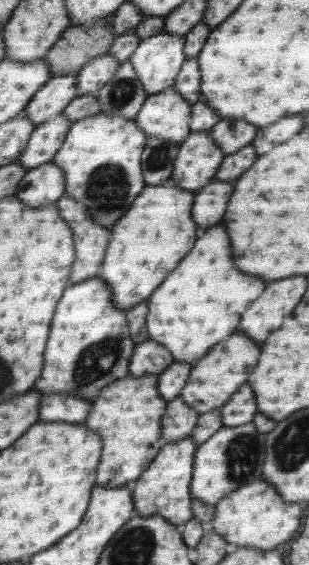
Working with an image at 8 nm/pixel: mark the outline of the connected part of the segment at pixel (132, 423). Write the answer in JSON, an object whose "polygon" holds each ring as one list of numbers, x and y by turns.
{"polygon":[[127,375,100,391,86,419,86,427,94,431,102,443,96,485,120,487,128,483,130,487,144,473,162,447,161,425,166,406,167,402,158,393,158,375,144,375,138,379]]}

